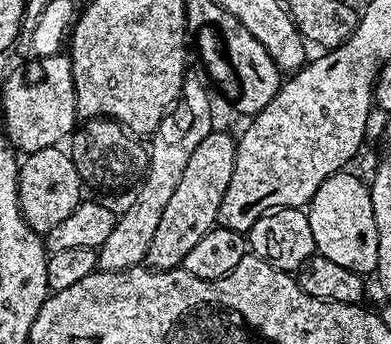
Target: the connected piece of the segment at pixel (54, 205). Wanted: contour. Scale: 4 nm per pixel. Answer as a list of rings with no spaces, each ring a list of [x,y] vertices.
[[[45,147],[22,158],[19,166],[19,212],[33,232],[46,235],[84,200],[85,186],[70,152],[63,147]]]

